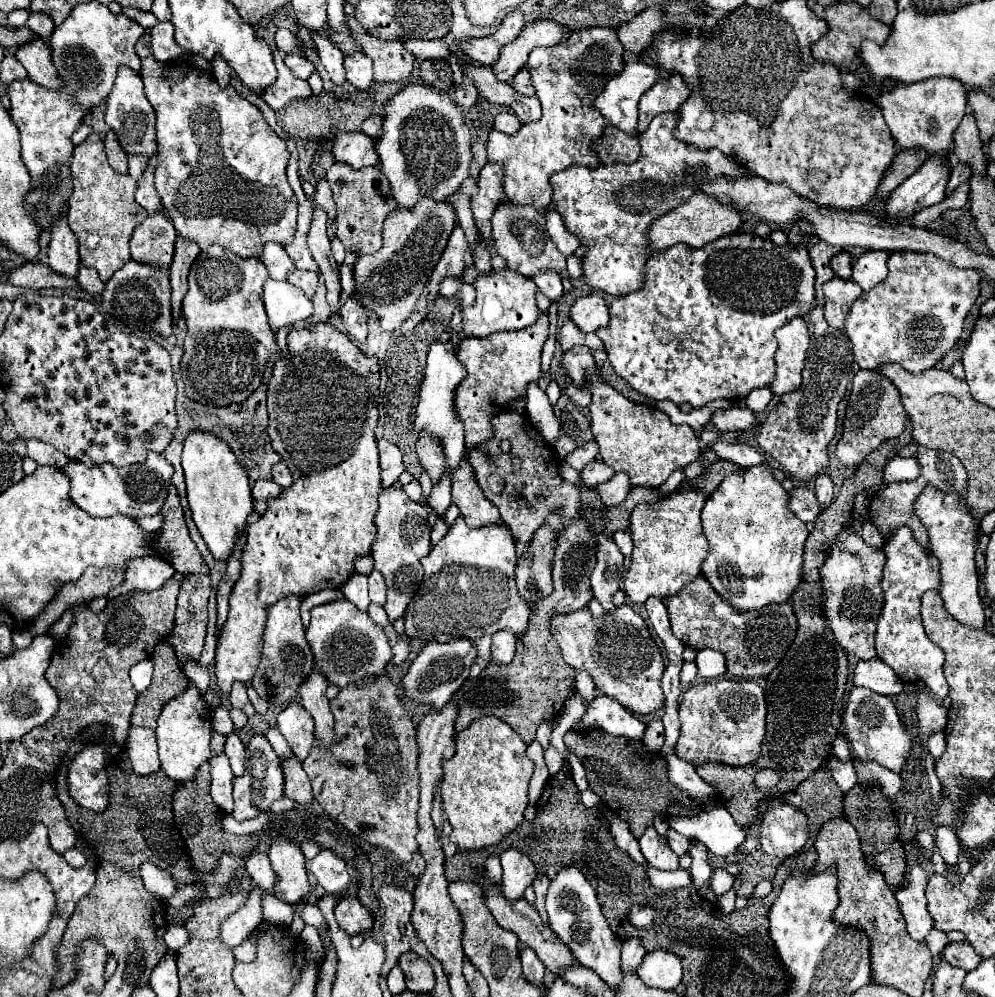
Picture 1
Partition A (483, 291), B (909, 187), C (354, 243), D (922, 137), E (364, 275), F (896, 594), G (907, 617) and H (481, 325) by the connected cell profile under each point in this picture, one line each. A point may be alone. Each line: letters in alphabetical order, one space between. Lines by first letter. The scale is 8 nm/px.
A H
B
C
D
E
F G

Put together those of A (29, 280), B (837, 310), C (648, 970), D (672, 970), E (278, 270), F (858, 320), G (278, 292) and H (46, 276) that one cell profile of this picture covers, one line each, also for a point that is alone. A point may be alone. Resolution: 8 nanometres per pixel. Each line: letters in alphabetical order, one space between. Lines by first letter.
A H
B
C D
E
F
G

